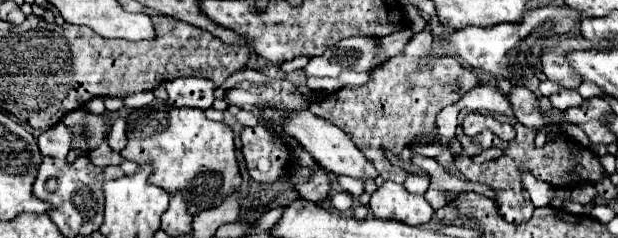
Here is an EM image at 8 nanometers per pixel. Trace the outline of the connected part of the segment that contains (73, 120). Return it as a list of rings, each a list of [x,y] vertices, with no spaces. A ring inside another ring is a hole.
[[[85,108],[69,112],[63,118],[63,124],[73,130],[73,144],[71,144],[71,148],[75,148],[81,154],[87,154],[91,148],[99,146],[99,142],[105,138],[103,116],[89,114]]]

